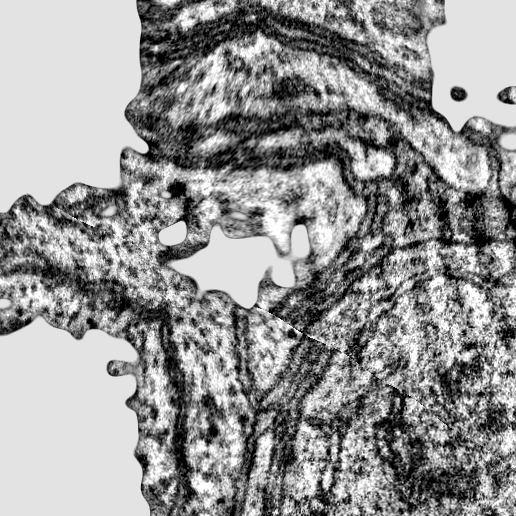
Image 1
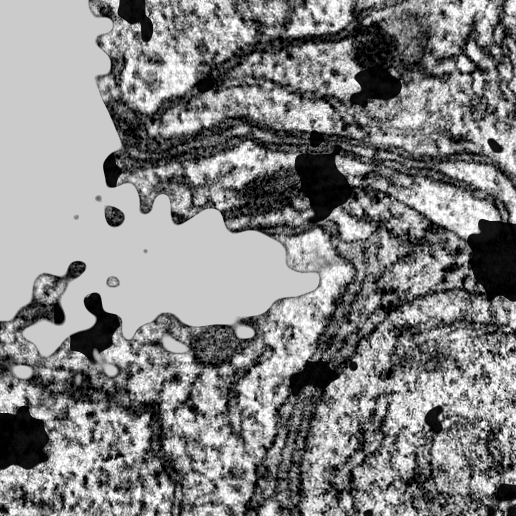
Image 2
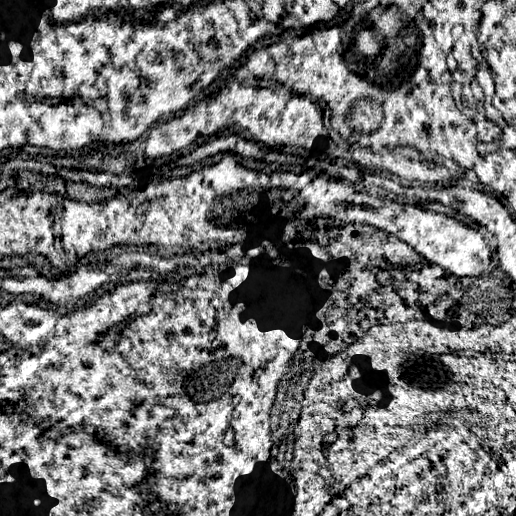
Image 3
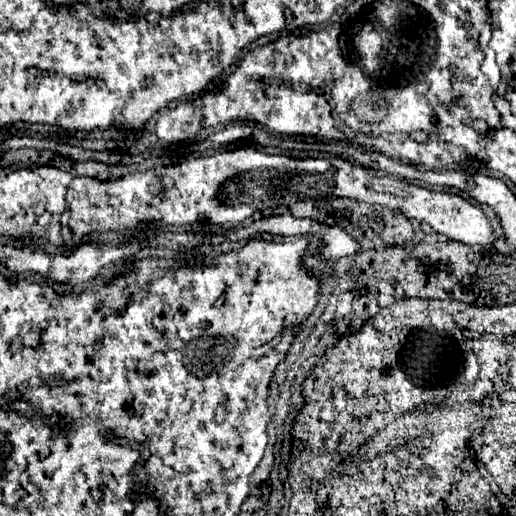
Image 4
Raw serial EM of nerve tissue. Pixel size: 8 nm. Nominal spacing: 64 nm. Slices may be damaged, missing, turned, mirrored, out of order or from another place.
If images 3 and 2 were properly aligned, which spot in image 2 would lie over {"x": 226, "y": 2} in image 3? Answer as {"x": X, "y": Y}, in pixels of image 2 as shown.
{"x": 221, "y": 1}

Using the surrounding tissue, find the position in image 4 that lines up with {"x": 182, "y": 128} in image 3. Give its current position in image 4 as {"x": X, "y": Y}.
{"x": 190, "y": 113}

